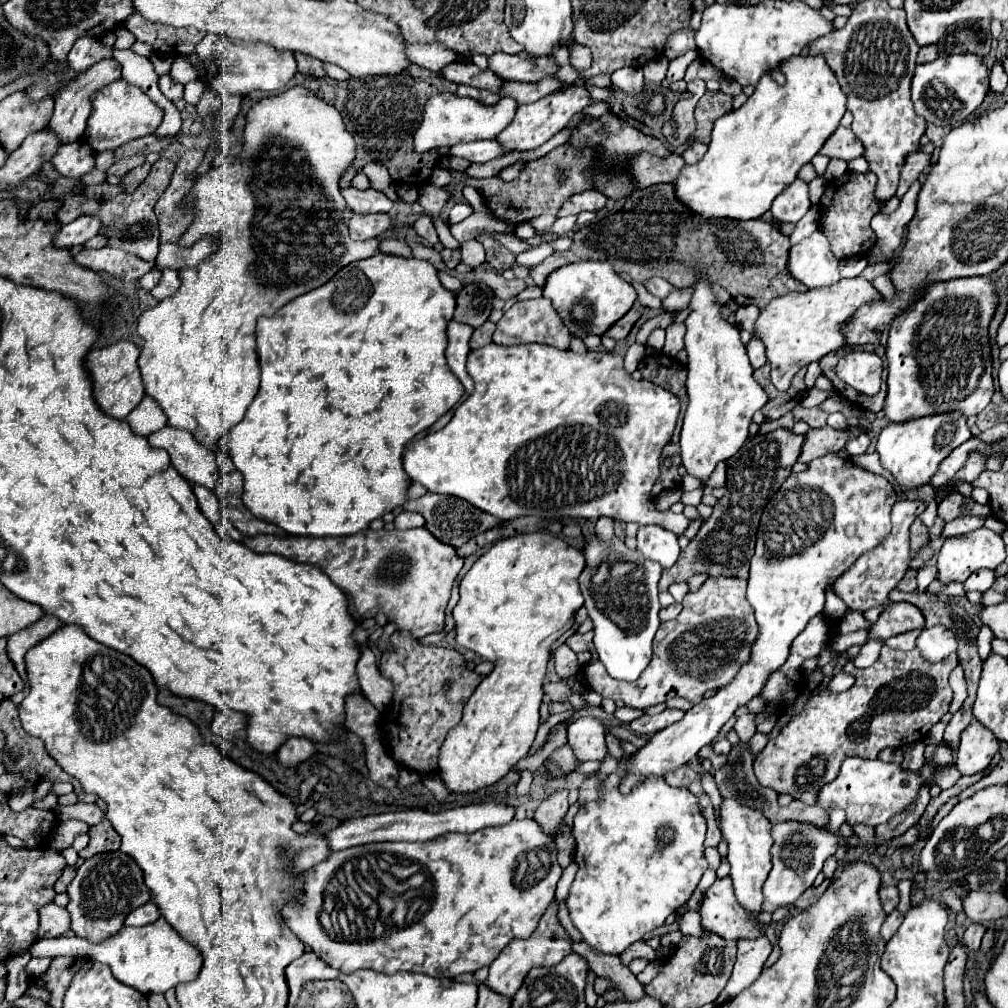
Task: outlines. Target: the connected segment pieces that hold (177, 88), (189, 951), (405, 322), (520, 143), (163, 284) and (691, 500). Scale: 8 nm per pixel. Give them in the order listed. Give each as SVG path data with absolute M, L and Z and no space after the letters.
M163 75L163 77L159 77L159 89L161 89L161 93L169 99L169 101L179 101L179 99L183 99L183 85L181 83L177 83L177 81L173 81L169 75Z
M159 917L159 921L143 925L143 927L123 927L117 935L99 941L99 943L91 943L87 939L81 937L55 937L55 939L39 939L29 953L33 957L87 957L99 963L105 963L111 967L113 977L129 987L139 989L145 995L151 993L165 993L167 989L183 983L183 981L191 981L197 977L201 965L203 965L203 957L199 949L193 949L193 945L181 937L179 931L175 931L163 917Z
M377 253L357 265L345 265L331 277L325 285L297 297L297 301L289 301L281 313L275 317L261 317L257 321L257 355L259 355L259 369L261 369L261 383L259 391L249 405L243 421L229 431L229 437L223 441L223 449L231 453L235 467L243 473L245 491L243 501L245 505L261 519L271 521L293 535L313 535L313 537L341 537L349 533L359 533L369 527L373 519L379 519L383 513L393 511L397 505L403 505L405 493L409 487L409 477L403 471L401 455L405 445L431 427L443 413L447 413L463 395L463 385L447 367L445 349L447 349L447 325L453 319L457 307L457 295L445 289L437 277L437 269L423 259L415 257L397 257Z
M567 85L551 95L545 95L543 99L529 103L529 105L521 105L517 109L517 115L513 119L513 123L501 133L499 141L503 145L509 145L509 151L529 151L529 149L537 149L539 145L543 145L545 141L549 141L555 133L559 133L561 129L567 127L567 123L573 119L573 115L581 113L585 107L593 105L593 97L589 95L589 91L583 85Z
M163 269L163 277L159 281L159 285L151 291L151 295L157 299L157 301L163 301L167 297L173 297L181 287L181 277L179 277L179 271L173 271L173 269Z
M700 487L699 489L696 489L694 491L683 493L681 497L681 502L685 506L697 507L701 503L703 495L704 495L703 488Z

